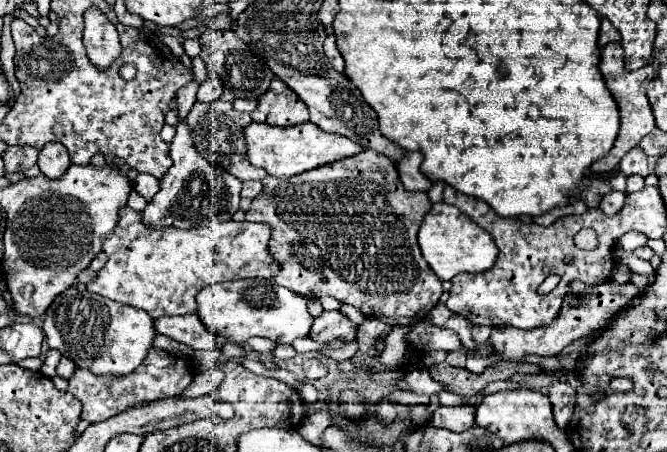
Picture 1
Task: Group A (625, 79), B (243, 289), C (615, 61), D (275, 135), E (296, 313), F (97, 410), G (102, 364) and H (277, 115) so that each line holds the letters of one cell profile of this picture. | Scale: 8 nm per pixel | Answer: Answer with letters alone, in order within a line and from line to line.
A C
B E
D
F
G
H

